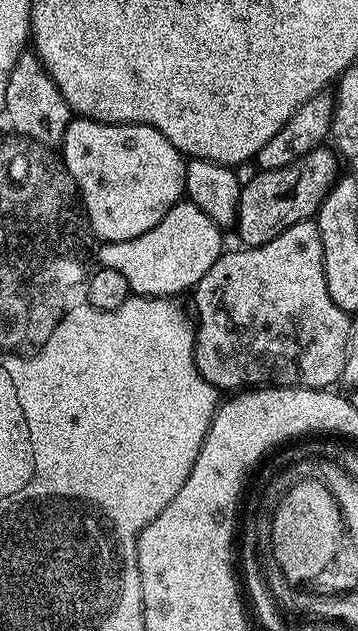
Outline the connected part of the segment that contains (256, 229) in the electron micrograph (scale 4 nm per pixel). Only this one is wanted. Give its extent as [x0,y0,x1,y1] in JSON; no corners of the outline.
[234,146,338,248]

